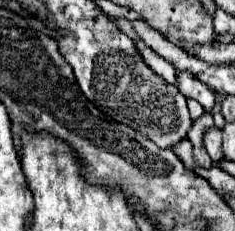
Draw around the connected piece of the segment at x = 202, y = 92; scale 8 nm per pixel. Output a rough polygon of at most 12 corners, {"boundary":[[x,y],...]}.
{"boundary":[[180,73],[176,85],[184,97],[196,99],[206,111],[214,93],[194,75]]}

